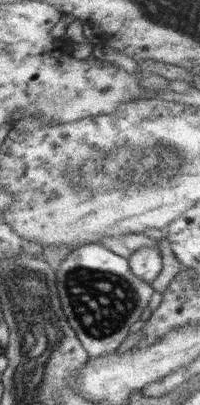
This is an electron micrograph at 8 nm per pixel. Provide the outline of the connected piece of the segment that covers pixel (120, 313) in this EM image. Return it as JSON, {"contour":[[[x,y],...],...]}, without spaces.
{"contour":[[[96,242],[73,249],[56,270],[56,285],[63,312],[87,351],[88,360],[114,352],[126,336],[142,324],[141,314],[154,290],[151,283],[135,276],[130,270],[127,259]]]}

